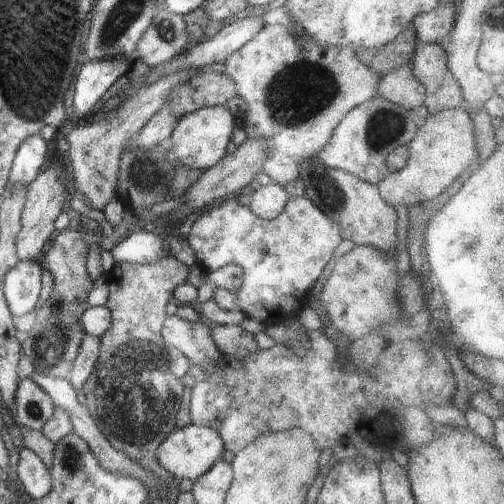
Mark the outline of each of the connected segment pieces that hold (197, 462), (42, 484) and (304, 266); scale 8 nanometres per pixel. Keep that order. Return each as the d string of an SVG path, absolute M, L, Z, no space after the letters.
M191 424L184 428L174 428L160 444L156 452L158 464L170 472L172 478L188 478L188 480L198 480L202 474L206 474L213 467L213 464L223 458L225 446L219 430L202 425Z
M22 447L19 450L16 473L24 490L33 500L41 499L52 490L52 478L46 464L30 448Z
M302 195L289 197L282 214L273 219L262 219L259 216L256 216L256 214L250 210L249 206L239 204L237 196L226 198L219 206L210 208L210 210L206 210L204 213L199 212L197 220L192 224L192 229L190 230L190 234L188 234L187 240L190 244L190 248L192 248L192 250L194 250L194 254L196 254L198 263L208 272L222 268L222 266L226 266L226 264L237 264L240 268L242 268L243 280L242 285L238 288L238 292L235 293L236 304L238 304L240 311L244 315L247 315L248 318L258 320L258 322L262 322L262 324L265 324L266 327L268 327L272 324L278 324L278 322L284 323L288 320L288 318L292 318L292 316L298 316L298 314L300 314L300 310L302 310L307 303L311 302L310 292L312 288L314 288L316 280L322 276L322 270L326 268L326 264L333 259L332 256L334 256L334 251L340 242L342 242L343 238L342 232L340 232L340 226L338 226L338 224L334 224L334 222L330 222L330 220L326 218L326 214L322 214L318 208L314 208L314 204Z

